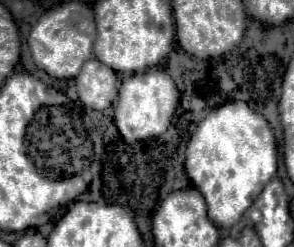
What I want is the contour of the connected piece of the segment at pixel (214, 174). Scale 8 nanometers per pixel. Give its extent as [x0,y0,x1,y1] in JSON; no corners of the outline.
[185,101,277,229]

